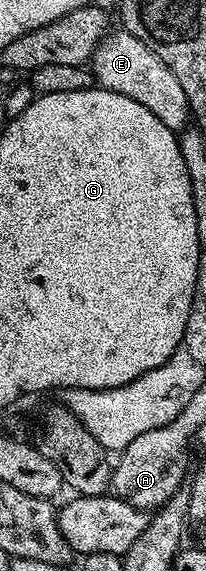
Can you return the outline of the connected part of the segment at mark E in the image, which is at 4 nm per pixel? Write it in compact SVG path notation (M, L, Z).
M123 29L113 30L100 40L90 60L90 70L96 77L97 84L105 91L122 93L130 97L130 101L138 101L138 105L146 105L162 125L174 132L181 132L189 126L190 112L186 93L178 77L170 73L166 61L162 61L138 37Z

